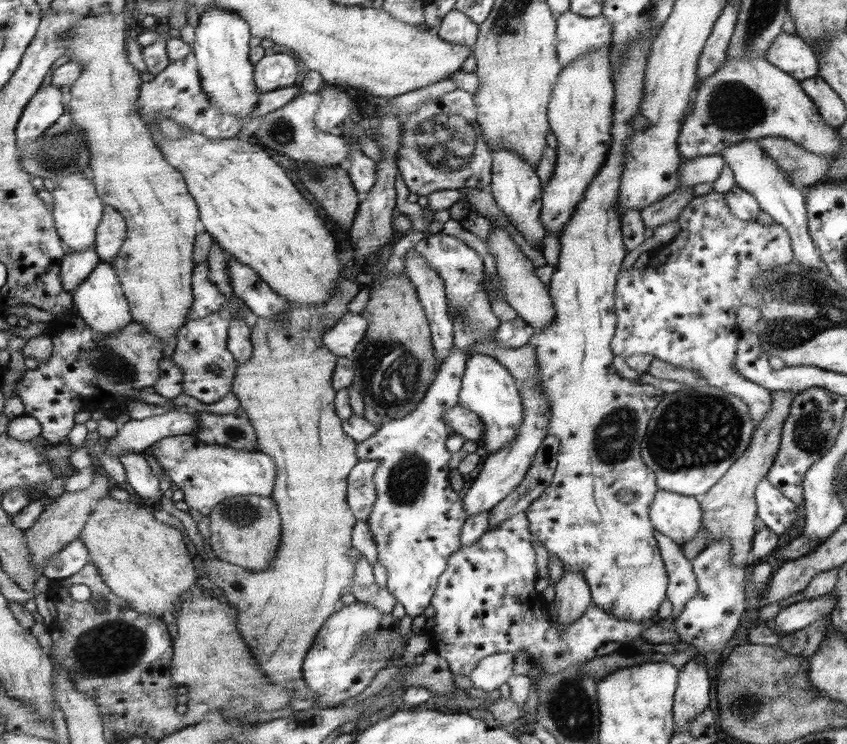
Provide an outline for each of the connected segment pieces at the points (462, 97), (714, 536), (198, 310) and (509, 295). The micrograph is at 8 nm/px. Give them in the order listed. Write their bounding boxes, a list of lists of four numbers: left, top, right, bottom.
[[397,88,492,196],[699,390,793,565],[188,262,229,320],[488,224,556,331]]

